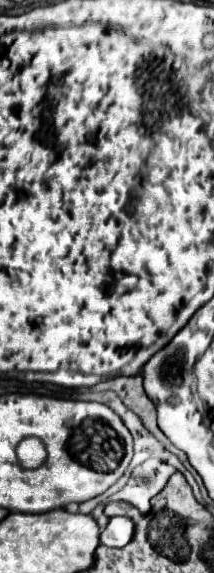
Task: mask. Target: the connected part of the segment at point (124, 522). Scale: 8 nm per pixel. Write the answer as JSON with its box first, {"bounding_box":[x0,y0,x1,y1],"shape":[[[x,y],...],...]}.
{"bounding_box":[100,518,134,548],"shape":[[[110,518],[108,526],[100,534],[100,542],[110,548],[124,548],[134,536],[134,522],[130,518]]]}

